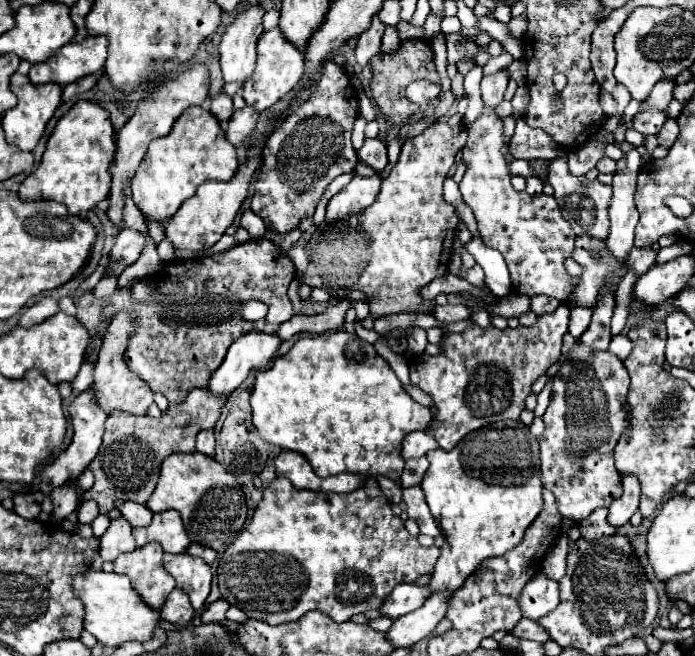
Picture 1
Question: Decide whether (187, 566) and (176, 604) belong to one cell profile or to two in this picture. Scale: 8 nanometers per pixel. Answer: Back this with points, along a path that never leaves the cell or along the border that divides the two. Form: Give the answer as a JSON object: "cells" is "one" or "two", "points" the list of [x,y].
{"cells":"two","points":[[177,587],[180,588],[180,590],[183,590],[189,596],[190,602],[192,603],[192,606],[194,607],[194,610],[197,613]]}

